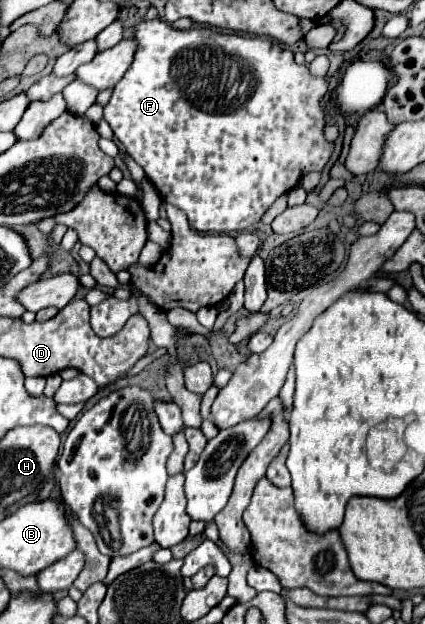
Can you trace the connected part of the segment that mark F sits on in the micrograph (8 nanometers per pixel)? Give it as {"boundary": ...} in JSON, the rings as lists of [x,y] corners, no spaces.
{"boundary":[[[139,20],[133,26],[133,40],[139,44],[139,50],[135,52],[135,58],[125,72],[125,76],[119,80],[119,84],[113,90],[113,96],[109,104],[105,106],[103,118],[113,128],[115,138],[125,146],[125,150],[133,156],[133,160],[145,170],[145,176],[157,186],[159,194],[163,196],[163,202],[177,206],[183,210],[189,218],[189,224],[193,230],[199,232],[231,232],[231,230],[245,230],[253,224],[257,224],[263,216],[263,212],[285,192],[289,190],[303,174],[307,172],[321,172],[321,168],[327,164],[333,144],[325,140],[323,126],[325,126],[325,114],[321,108],[321,98],[327,92],[327,80],[325,78],[313,78],[307,70],[307,66],[299,66],[293,60],[293,52],[285,50],[281,44],[275,44],[265,38],[247,38],[241,34],[219,34],[207,26],[203,28],[191,28],[191,30],[177,30],[165,20]]]}

